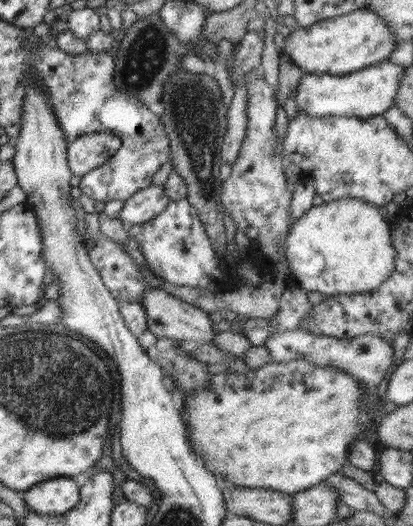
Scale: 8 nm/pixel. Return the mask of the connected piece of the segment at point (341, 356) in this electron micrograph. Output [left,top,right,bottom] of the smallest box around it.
[264,329,395,391]

